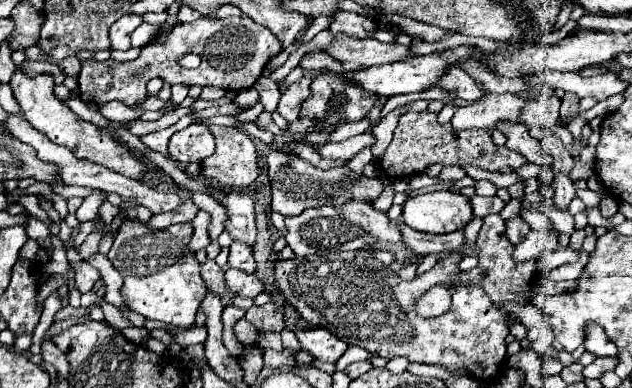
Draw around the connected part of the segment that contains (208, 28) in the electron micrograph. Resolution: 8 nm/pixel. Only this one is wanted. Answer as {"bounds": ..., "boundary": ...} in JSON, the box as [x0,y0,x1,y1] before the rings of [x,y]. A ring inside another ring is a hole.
{"bounds":[79,18,281,108],"boundary":[[[199,18],[189,24],[179,24],[175,26],[165,42],[153,42],[141,48],[139,58],[131,62],[97,62],[97,60],[85,60],[81,62],[81,72],[79,72],[79,96],[81,100],[89,104],[105,104],[111,100],[119,100],[129,108],[135,108],[137,104],[145,102],[147,94],[147,82],[151,78],[161,78],[169,84],[185,84],[185,86],[217,86],[223,90],[247,90],[251,88],[263,74],[263,66],[279,54],[281,44],[269,32],[267,28],[255,24],[251,18]],[[183,52],[195,52],[201,56],[201,66],[195,70],[181,68],[177,60],[183,56]]]}

